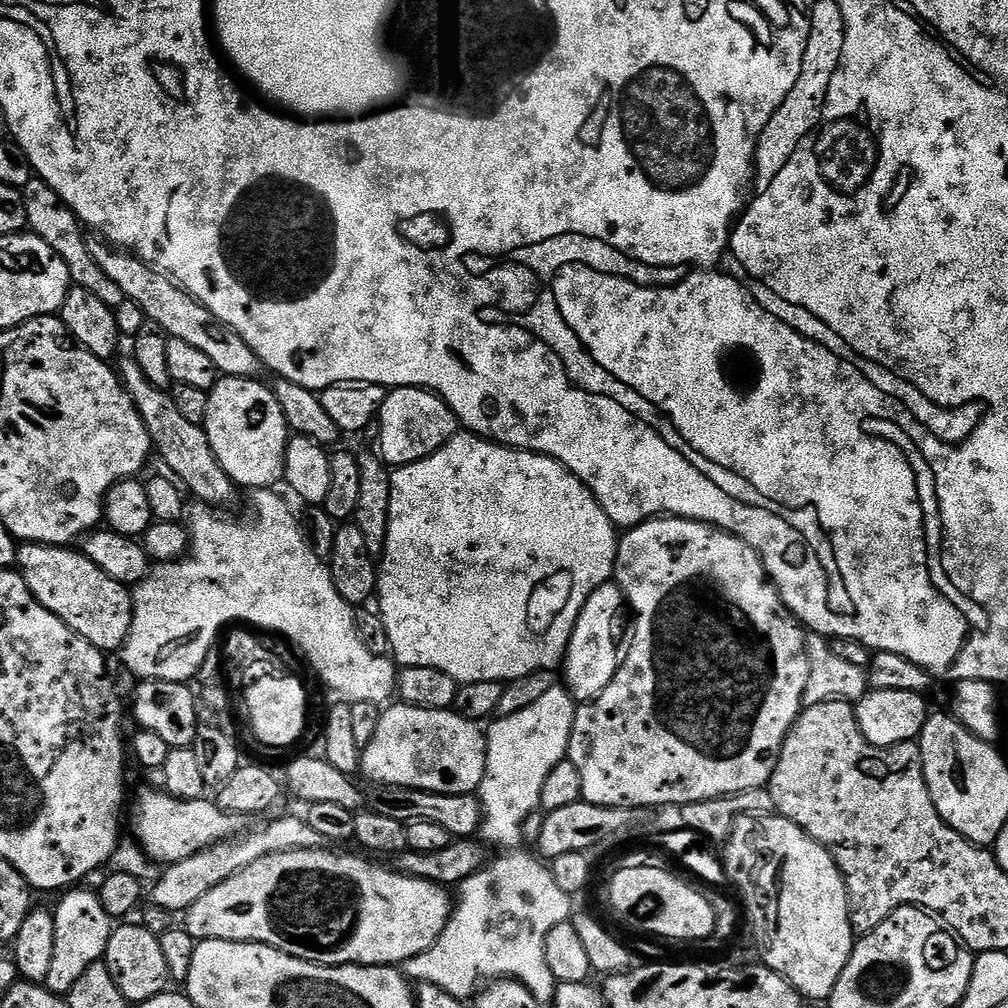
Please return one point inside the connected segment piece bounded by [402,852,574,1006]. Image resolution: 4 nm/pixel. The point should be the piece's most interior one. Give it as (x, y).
(498, 928)

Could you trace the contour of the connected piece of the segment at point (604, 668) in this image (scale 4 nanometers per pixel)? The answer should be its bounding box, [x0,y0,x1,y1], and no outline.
[562,581,620,703]

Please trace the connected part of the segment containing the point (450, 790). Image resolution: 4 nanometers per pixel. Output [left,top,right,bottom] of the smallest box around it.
[362,703,488,794]

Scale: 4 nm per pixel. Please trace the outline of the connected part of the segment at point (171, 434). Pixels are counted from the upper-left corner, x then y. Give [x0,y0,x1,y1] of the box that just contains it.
[118,359,238,506]

